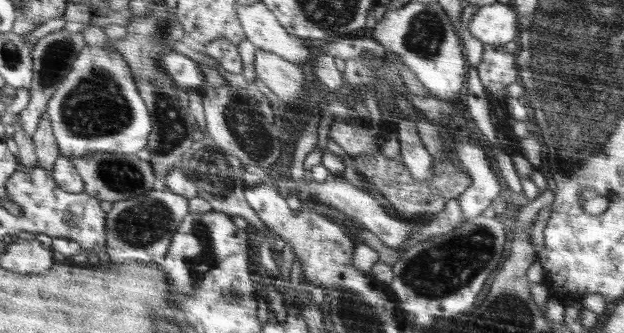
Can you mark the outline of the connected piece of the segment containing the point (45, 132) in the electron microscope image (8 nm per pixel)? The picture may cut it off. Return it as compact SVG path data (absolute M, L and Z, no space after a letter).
M47 112L39 118L37 129L33 132L33 143L35 143L35 159L37 165L45 167L47 171L53 170L53 165L59 157L59 145L55 141L51 121Z

